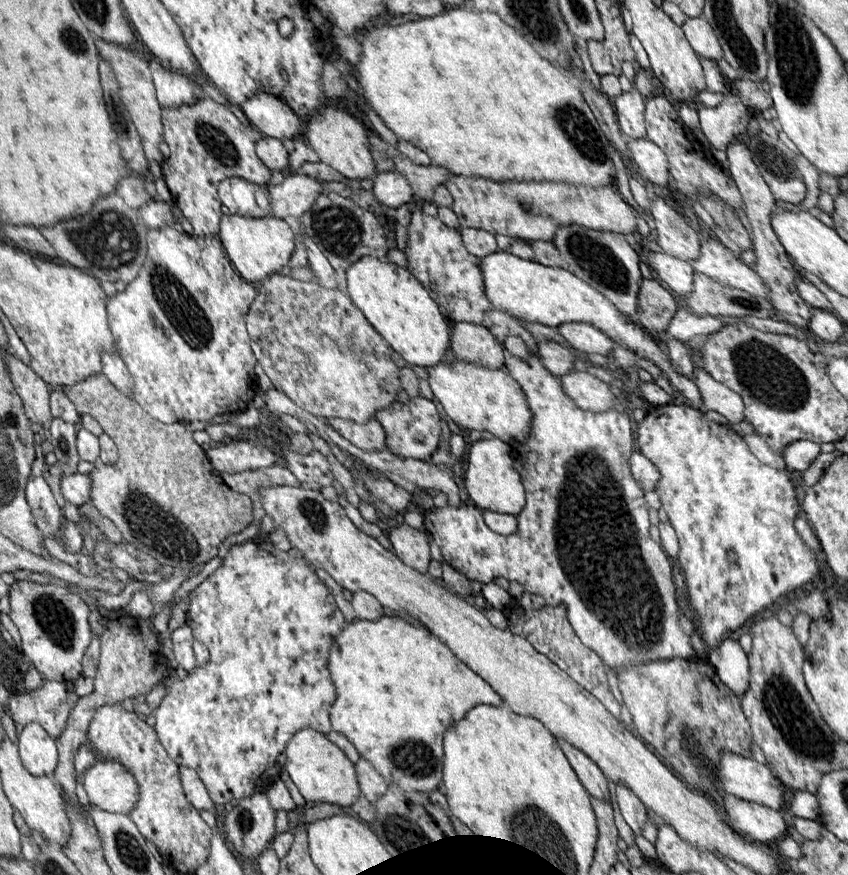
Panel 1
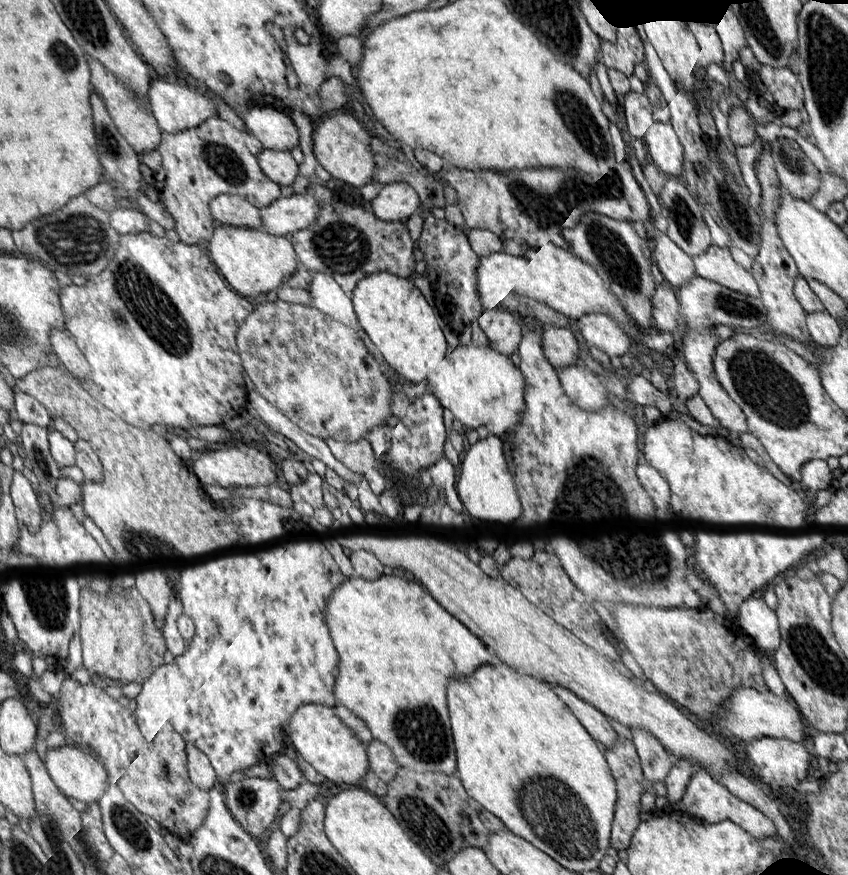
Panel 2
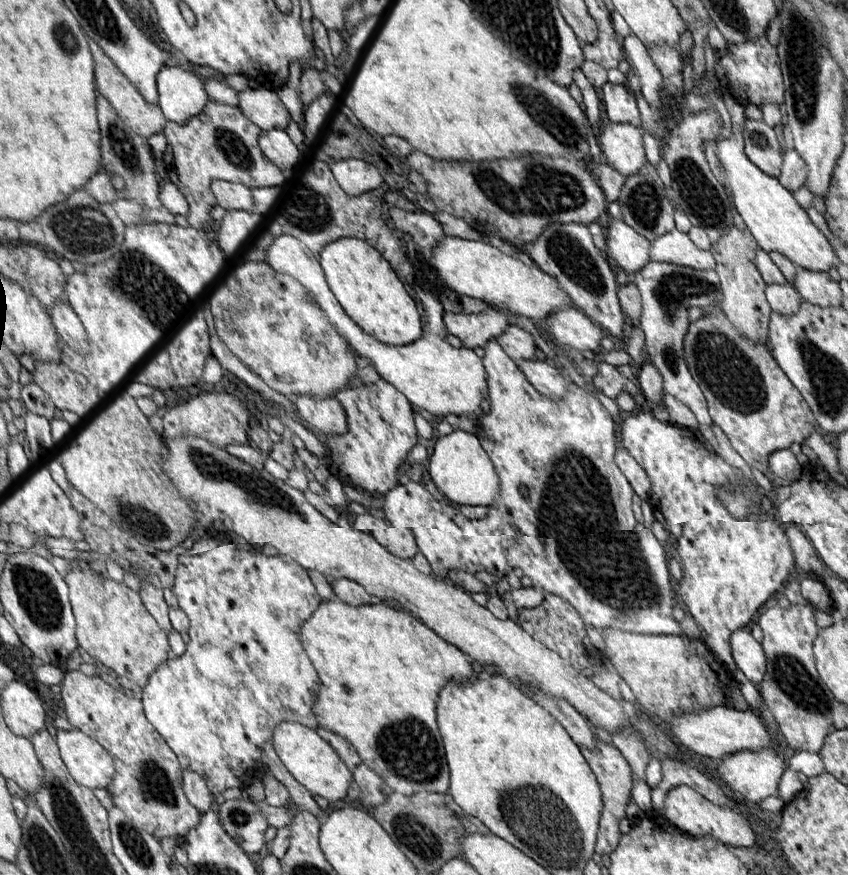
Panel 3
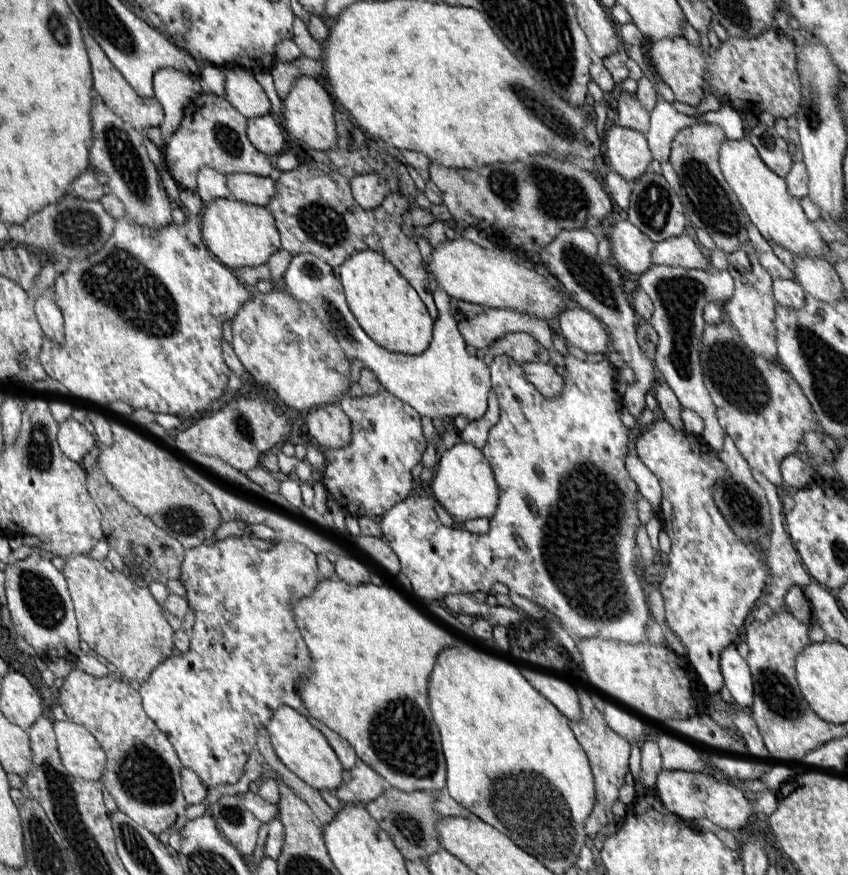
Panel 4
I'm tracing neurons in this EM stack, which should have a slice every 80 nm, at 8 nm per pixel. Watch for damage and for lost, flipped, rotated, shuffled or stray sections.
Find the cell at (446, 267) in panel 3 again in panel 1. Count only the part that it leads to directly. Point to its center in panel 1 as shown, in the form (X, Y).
(535, 293)

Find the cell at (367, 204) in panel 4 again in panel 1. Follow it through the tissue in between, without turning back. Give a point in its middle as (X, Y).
(391, 189)

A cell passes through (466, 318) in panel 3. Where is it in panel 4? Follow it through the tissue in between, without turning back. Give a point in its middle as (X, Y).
(483, 332)

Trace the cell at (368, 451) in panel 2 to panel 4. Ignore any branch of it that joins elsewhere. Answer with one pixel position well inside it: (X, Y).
(330, 426)

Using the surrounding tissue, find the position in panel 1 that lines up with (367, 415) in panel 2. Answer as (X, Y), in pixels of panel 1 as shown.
(367, 388)

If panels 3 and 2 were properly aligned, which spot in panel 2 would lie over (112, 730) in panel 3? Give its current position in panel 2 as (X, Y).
(97, 737)

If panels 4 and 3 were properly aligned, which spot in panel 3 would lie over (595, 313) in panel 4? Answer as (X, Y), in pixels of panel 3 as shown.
(582, 306)

